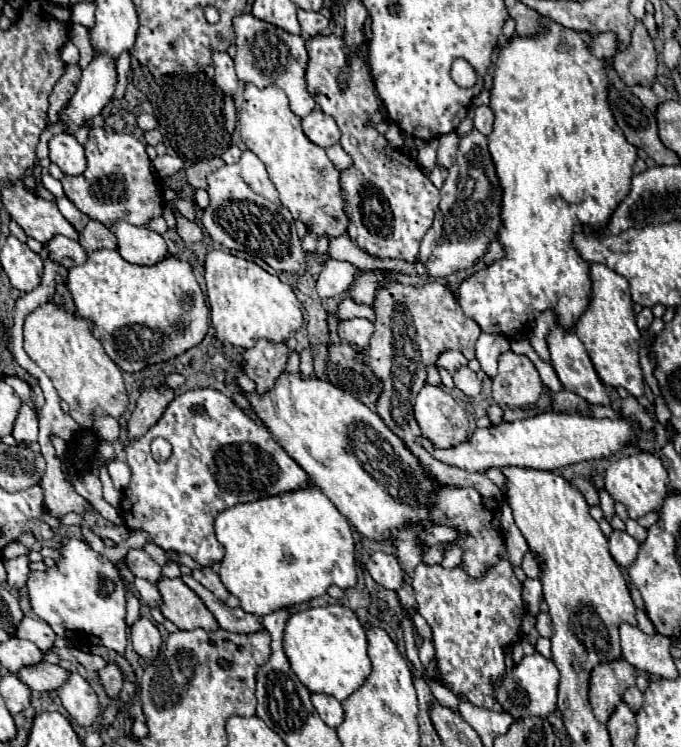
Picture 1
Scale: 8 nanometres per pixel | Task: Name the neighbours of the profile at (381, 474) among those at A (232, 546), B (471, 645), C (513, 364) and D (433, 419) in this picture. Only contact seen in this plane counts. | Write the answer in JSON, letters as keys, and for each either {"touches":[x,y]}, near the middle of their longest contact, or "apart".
{"A":{"touches":[333,504]},"B":{"touches":[484,571]},"C":"apart","D":"apart"}

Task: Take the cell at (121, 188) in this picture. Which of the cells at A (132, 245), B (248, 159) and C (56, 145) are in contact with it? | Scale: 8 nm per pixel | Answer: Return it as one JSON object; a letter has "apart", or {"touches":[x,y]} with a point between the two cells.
{"A":{"touches":[128,222]},"B":"apart","C":{"touches":[85,166]}}

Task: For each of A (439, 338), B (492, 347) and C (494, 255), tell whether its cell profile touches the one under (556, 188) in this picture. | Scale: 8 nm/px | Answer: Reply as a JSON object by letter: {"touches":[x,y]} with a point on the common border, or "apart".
{"A":{"touches":[465,313]},"B":{"touches":[496,333]},"C":{"touches":[503,251]}}

